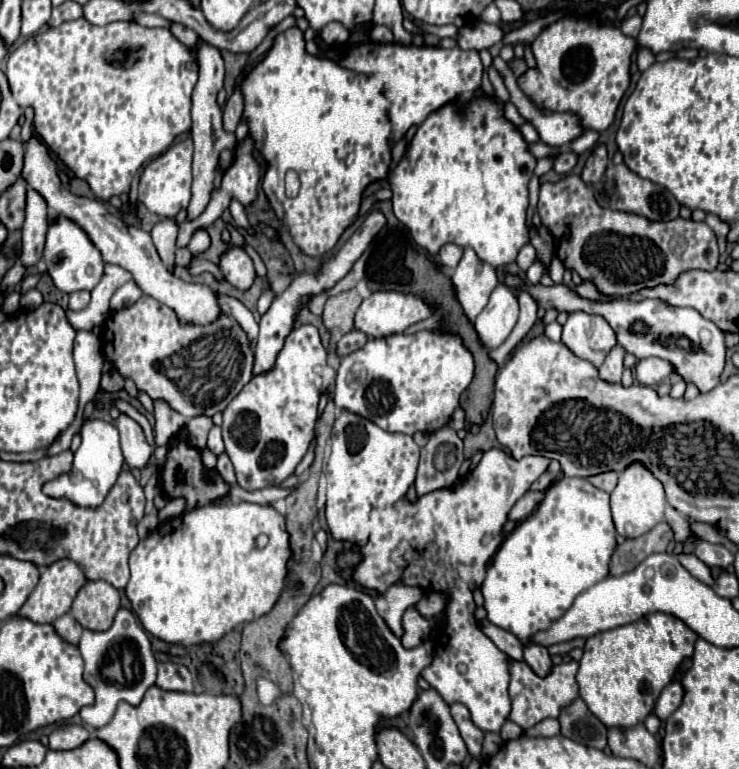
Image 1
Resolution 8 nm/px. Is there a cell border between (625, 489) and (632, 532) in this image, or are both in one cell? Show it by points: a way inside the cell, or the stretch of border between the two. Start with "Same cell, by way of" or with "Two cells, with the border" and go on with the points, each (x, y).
Same cell, by way of (641, 521)

